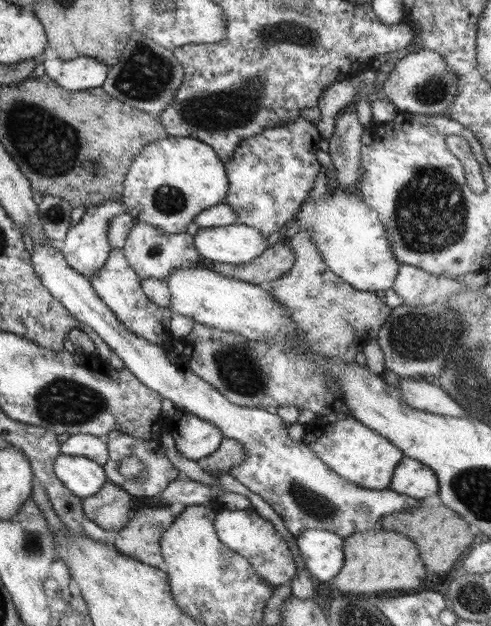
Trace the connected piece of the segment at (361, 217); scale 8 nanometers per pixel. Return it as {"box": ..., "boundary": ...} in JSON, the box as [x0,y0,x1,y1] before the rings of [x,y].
{"box":[296,190,400,292],"boundary":[[[356,190],[329,193],[320,199],[308,197],[296,217],[299,229],[311,235],[326,266],[354,289],[376,292],[393,287],[400,263],[392,253],[379,213],[364,203]]]}

